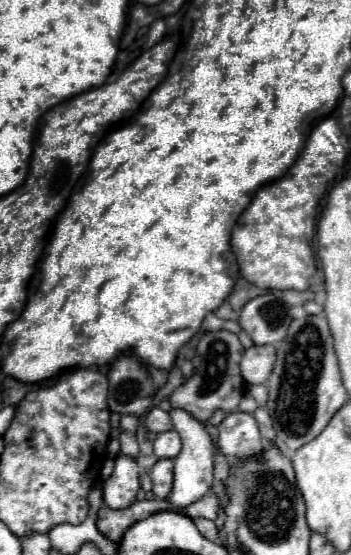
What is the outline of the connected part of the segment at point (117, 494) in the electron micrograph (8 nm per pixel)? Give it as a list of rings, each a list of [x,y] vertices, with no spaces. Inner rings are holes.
[[[124,454],[116,456],[116,466],[112,476],[102,482],[102,498],[108,508],[128,508],[136,502],[136,494],[140,490],[136,460]]]

